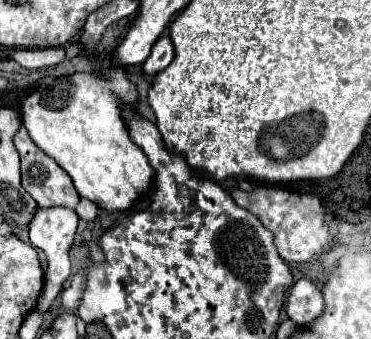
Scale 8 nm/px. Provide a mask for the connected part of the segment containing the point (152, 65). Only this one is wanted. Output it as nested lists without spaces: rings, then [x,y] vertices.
[[[162,36],[152,46],[152,52],[150,52],[150,56],[148,56],[148,60],[144,62],[142,68],[144,68],[146,74],[154,76],[160,70],[164,70],[172,62],[172,58],[174,58],[174,46],[172,46],[172,42],[170,42],[168,36]]]

